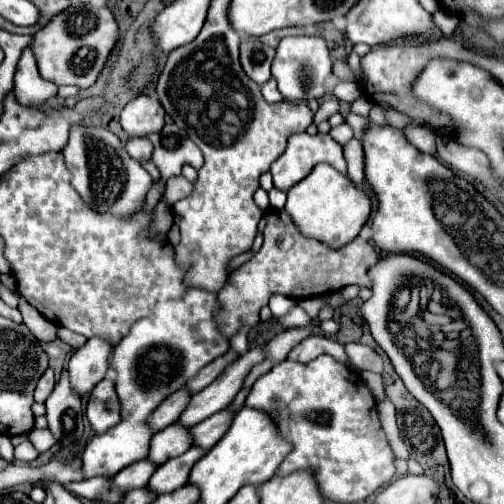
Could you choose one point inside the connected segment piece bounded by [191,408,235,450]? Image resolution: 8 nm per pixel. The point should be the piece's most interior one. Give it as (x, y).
(205, 434)

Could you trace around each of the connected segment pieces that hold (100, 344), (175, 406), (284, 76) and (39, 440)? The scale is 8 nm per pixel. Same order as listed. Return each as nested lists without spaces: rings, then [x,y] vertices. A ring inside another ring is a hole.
[[[93,336],[89,338],[69,360],[69,376],[71,384],[79,394],[89,392],[97,382],[101,382],[107,374],[107,358],[113,350],[113,344],[105,338]]]
[[[177,390],[175,394],[171,394],[149,418],[149,424],[153,430],[163,430],[165,426],[177,422],[177,418],[181,416],[181,412],[187,408],[189,400],[191,400],[191,392],[189,390]]]
[[[287,36],[279,42],[271,72],[285,100],[319,100],[325,94],[325,80],[331,74],[329,48],[321,36]]]
[[[31,430],[29,432],[29,440],[33,442],[33,446],[39,450],[39,452],[45,452],[45,450],[49,450],[57,440],[55,440],[55,436],[51,434],[51,430]]]

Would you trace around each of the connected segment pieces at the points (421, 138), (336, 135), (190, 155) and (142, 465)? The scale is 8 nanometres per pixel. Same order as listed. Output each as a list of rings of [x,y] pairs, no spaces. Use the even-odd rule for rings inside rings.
[[[407,126],[403,128],[403,134],[405,138],[415,144],[415,148],[419,148],[421,152],[429,152],[429,154],[435,154],[435,146],[433,146],[433,138],[435,138],[435,132],[425,128],[425,126]]]
[[[343,122],[343,124],[337,127],[332,127],[329,134],[342,146],[344,146],[354,137],[352,128],[346,122]]]
[[[165,124],[161,132],[147,136],[153,144],[153,162],[163,174],[163,180],[179,176],[185,164],[191,164],[195,170],[203,166],[203,154],[199,146],[181,130],[177,124]]]
[[[139,460],[127,468],[123,468],[115,478],[115,486],[121,490],[133,490],[133,488],[141,488],[147,486],[151,474],[157,470],[157,464],[151,460]]]

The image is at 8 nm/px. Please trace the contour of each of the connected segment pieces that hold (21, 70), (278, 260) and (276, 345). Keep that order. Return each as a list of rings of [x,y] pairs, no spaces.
[[[25,48],[19,60],[13,92],[21,106],[39,106],[39,104],[45,104],[49,98],[57,96],[57,86],[41,78],[35,58],[29,48]]]
[[[269,208],[265,212],[265,232],[263,246],[249,262],[229,274],[227,284],[219,292],[219,302],[223,310],[217,314],[219,328],[225,336],[233,336],[241,326],[255,326],[259,322],[259,310],[271,298],[271,294],[285,294],[289,298],[313,298],[321,294],[337,292],[349,284],[359,284],[369,288],[367,270],[379,260],[373,244],[363,238],[355,238],[341,248],[329,248],[327,244],[307,238],[293,224],[291,216],[283,210]]]
[[[311,322],[311,324],[305,326],[305,328],[283,330],[283,332],[279,332],[275,338],[271,338],[269,344],[267,344],[267,360],[261,362],[261,364],[257,364],[257,366],[249,372],[249,376],[245,378],[245,386],[253,386],[253,382],[255,382],[259,376],[263,376],[263,374],[269,372],[275,364],[279,364],[281,360],[285,360],[287,354],[289,354],[289,350],[291,350],[293,346],[297,346],[301,340],[309,338],[313,332],[315,332],[315,324]]]

